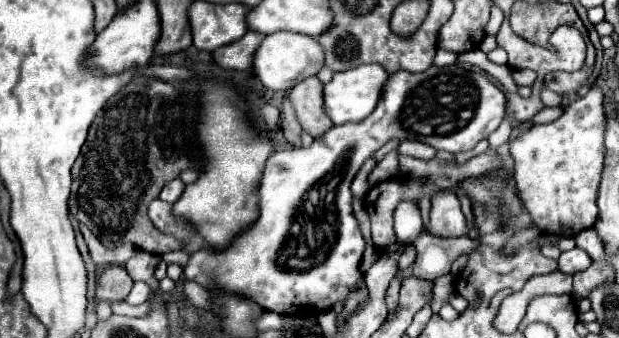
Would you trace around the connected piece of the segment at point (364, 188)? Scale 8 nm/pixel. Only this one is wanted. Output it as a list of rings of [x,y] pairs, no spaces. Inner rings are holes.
[[[375,159],[367,161],[367,165],[357,173],[357,177],[355,177],[353,185],[351,185],[351,191],[353,191],[355,199],[363,199],[363,197],[367,195],[367,191],[369,191],[369,183],[367,183],[367,179],[369,179],[369,173],[373,171],[373,167],[375,167]]]

